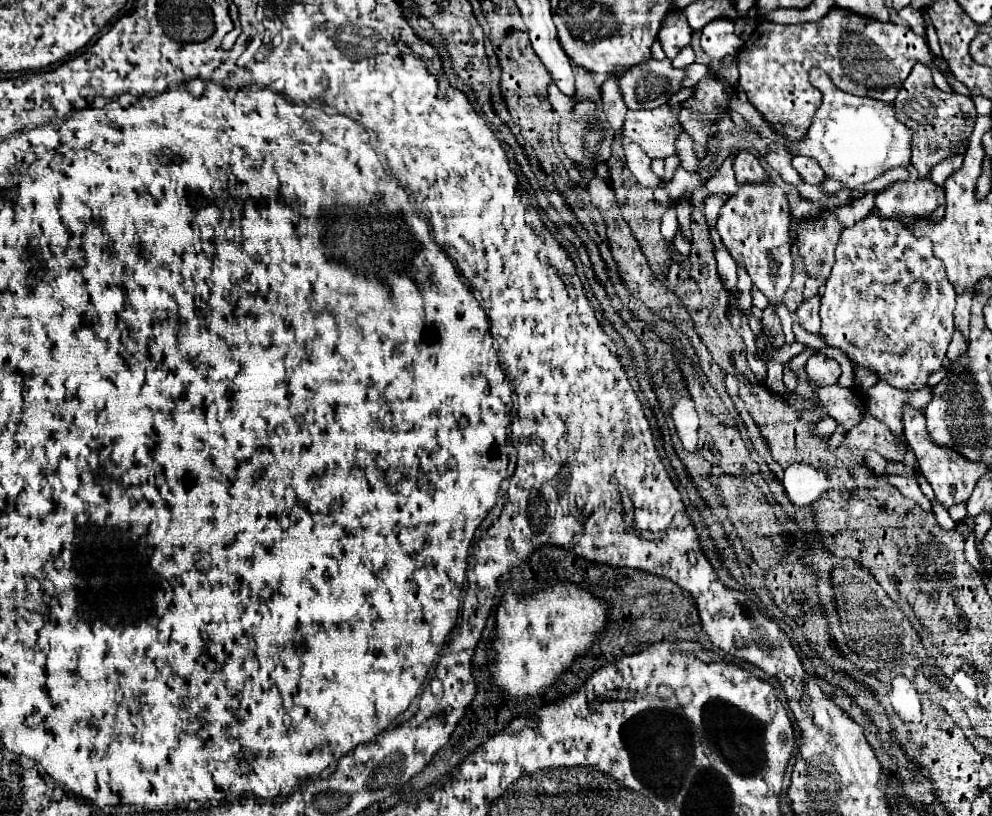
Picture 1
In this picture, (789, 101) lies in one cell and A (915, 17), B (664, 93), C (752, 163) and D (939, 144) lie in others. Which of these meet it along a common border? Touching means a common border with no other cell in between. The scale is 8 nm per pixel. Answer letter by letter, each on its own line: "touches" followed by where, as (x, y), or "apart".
A: touches (918, 34)
B: apart
C: apart
D: touches (907, 76)

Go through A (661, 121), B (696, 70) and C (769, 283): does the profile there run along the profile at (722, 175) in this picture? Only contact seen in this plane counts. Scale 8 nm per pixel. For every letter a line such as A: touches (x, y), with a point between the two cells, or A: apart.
A: apart
B: apart
C: touches (734, 192)

